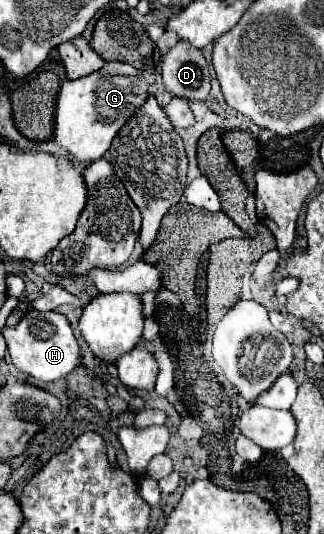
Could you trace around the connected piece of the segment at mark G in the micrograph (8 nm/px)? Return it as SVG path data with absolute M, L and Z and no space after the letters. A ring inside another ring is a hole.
M106 62L86 78L66 80L56 100L54 142L66 148L78 162L98 160L108 152L118 130L148 100L148 96L150 84L142 78L140 70L126 62Z

